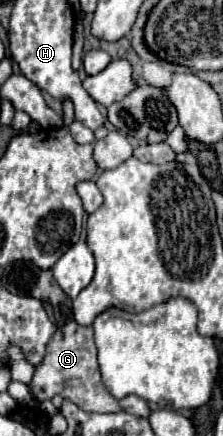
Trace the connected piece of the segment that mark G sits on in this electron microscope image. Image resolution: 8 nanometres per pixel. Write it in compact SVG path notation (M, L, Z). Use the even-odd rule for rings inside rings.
M75 320L61 326L49 340L45 358L35 368L35 374L31 380L31 390L33 390L35 398L41 402L51 400L55 394L59 394L59 396L75 402L85 412L129 412L129 414L135 414L141 418L149 418L149 410L151 410L149 404L139 396L127 396L123 400L117 400L105 390L105 386L101 382L101 374L99 374L97 350L93 344L93 328L81 326Z

